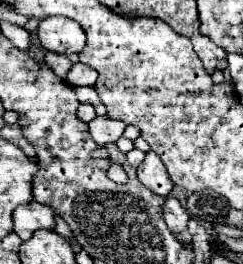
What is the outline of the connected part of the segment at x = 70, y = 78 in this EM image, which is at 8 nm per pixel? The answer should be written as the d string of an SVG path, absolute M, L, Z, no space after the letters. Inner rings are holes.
M73 64L65 76L65 82L69 86L93 86L97 80L97 70L89 68L87 64Z

